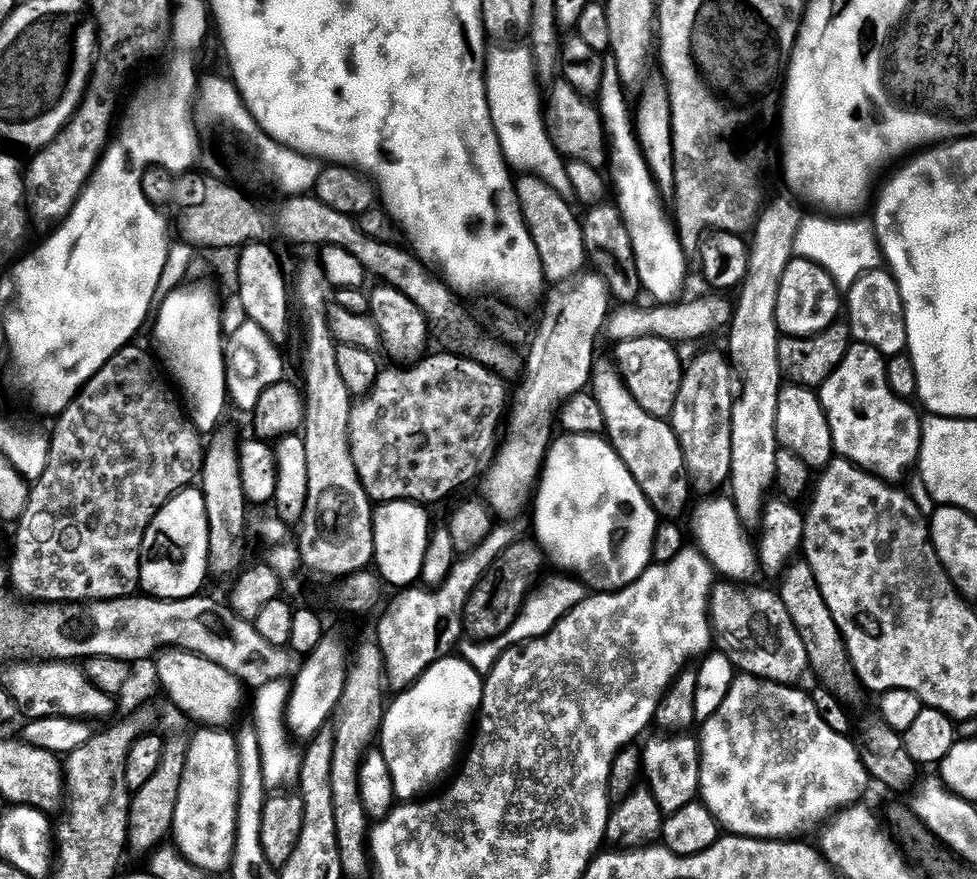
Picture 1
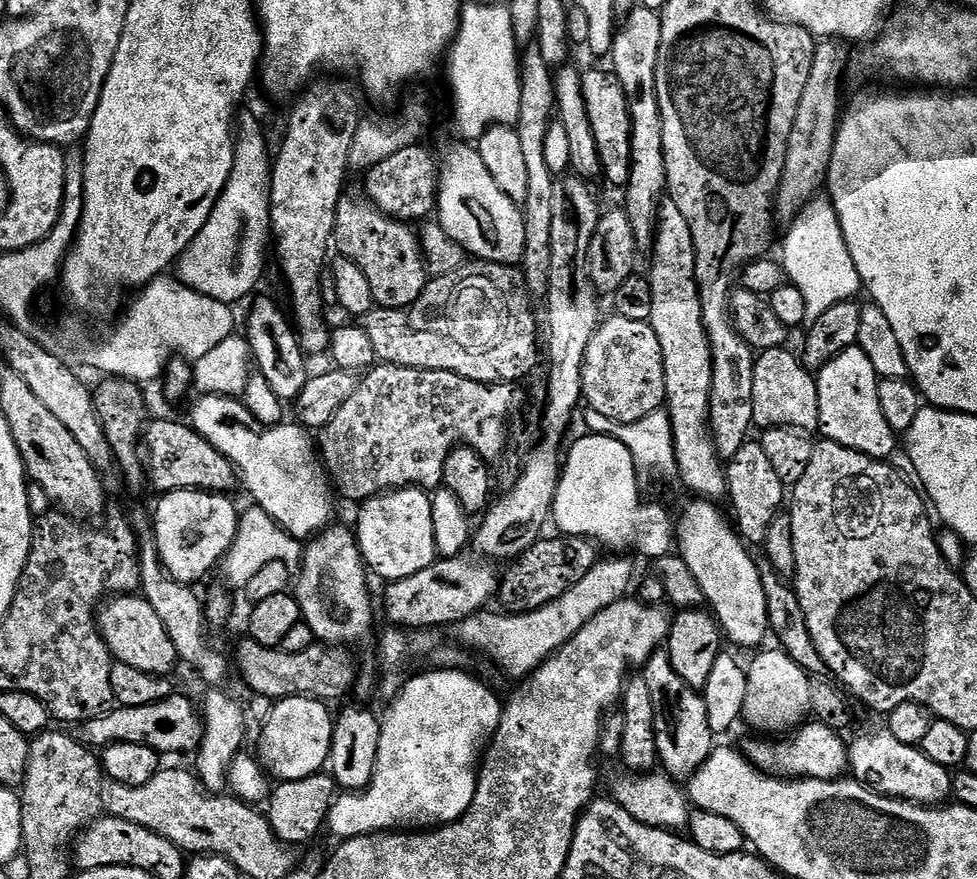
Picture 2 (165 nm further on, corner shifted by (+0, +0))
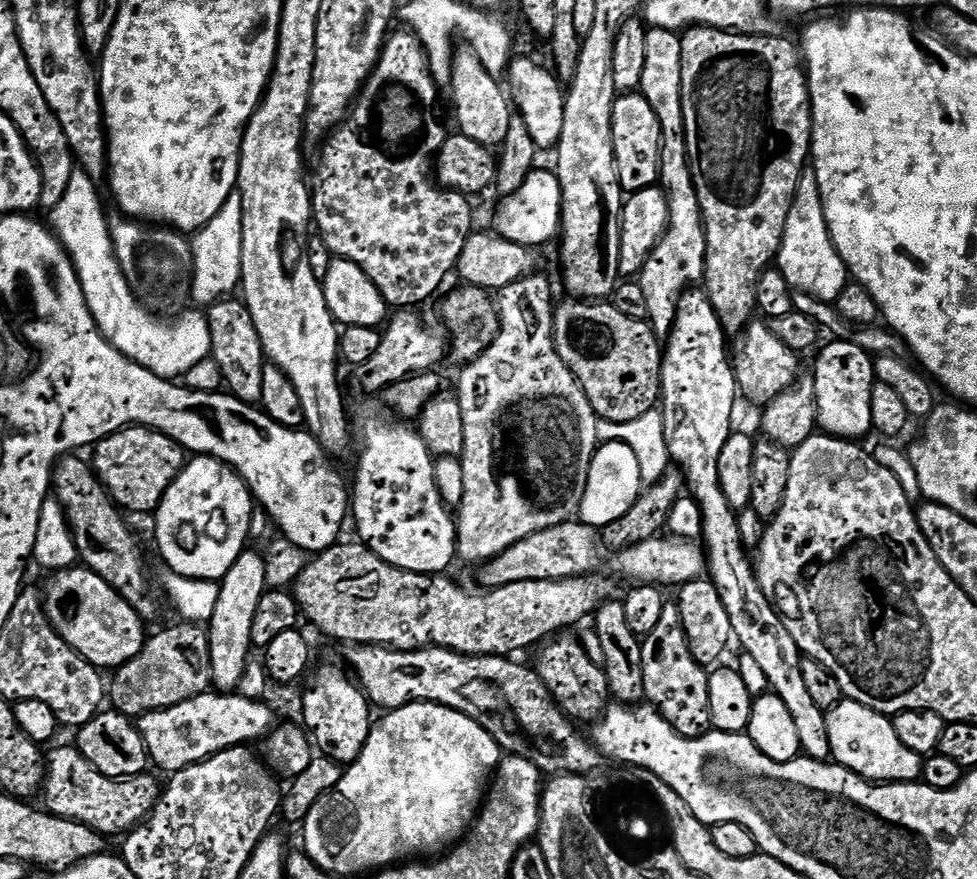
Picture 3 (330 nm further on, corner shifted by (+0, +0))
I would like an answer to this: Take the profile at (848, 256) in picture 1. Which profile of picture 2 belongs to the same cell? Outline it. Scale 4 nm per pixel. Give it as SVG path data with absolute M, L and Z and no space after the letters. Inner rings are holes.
M819 194L813 197L797 214L787 232L782 265L790 283L802 290L802 298L806 298L809 321L822 318L822 314L826 314L830 306L838 306L838 302L853 299L857 295L855 292L861 291L858 266L854 266L854 258L850 258L838 214L827 195Z

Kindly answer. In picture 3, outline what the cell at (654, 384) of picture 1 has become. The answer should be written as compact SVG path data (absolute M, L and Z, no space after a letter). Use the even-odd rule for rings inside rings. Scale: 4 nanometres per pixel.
M570 302L557 303L552 317L552 337L556 343L562 362L576 375L586 398L590 398L590 406L597 417L610 422L634 422L634 418L642 418L642 414L653 411L660 400L660 371L664 365L662 340L657 329L647 319L635 320L627 316L612 302Z

